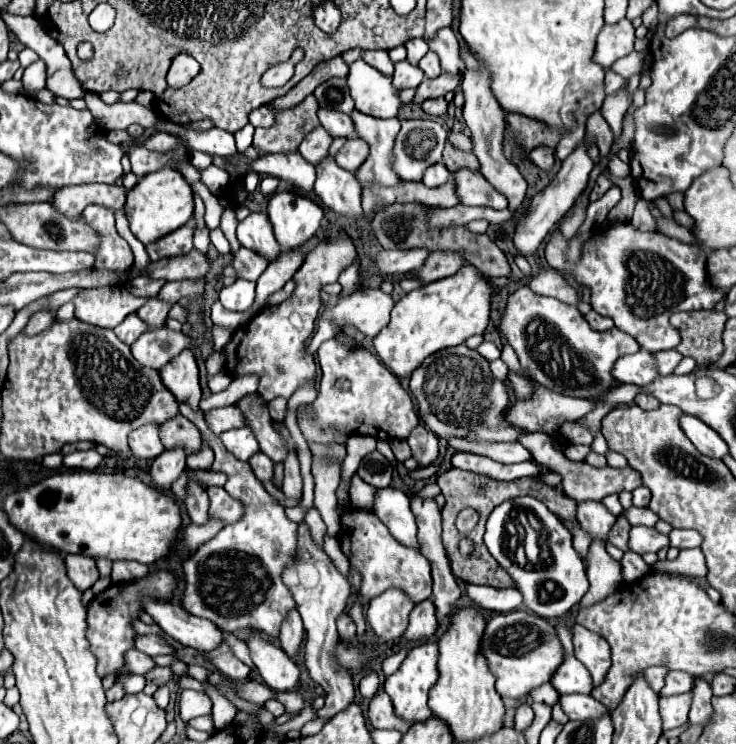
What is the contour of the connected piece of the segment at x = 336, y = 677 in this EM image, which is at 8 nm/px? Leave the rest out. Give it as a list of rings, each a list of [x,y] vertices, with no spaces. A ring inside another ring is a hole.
[[[306,523],[298,525],[298,561],[284,571],[282,575],[284,583],[290,587],[294,599],[296,599],[296,609],[304,621],[306,629],[306,669],[310,677],[319,683],[325,693],[325,705],[316,711],[318,717],[332,717],[338,711],[342,711],[350,701],[354,699],[354,687],[350,681],[350,673],[340,667],[338,659],[334,659],[334,647],[338,643],[338,633],[336,633],[336,619],[344,613],[348,597],[350,597],[350,587],[348,581],[336,571],[328,555],[316,547],[316,543],[310,539]]]

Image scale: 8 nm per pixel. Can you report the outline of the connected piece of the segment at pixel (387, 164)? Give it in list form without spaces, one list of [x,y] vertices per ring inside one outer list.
[[[352,111],[352,121],[356,125],[356,135],[370,145],[370,157],[356,171],[360,185],[362,187],[398,185],[402,179],[392,169],[394,163],[392,149],[394,149],[394,139],[400,131],[400,121],[396,117],[376,119],[360,111]]]

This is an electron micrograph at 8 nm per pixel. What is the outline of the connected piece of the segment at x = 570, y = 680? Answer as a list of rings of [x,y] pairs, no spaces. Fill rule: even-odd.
[[[556,625],[558,641],[562,643],[564,657],[558,665],[558,671],[554,671],[550,683],[560,695],[566,693],[590,693],[592,691],[592,679],[586,667],[574,657],[574,645],[572,645],[572,629],[564,625]]]

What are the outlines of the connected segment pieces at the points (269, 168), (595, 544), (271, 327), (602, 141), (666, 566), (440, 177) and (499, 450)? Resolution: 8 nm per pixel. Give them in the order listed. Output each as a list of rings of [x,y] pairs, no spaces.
[[[296,151],[294,153],[272,153],[260,159],[254,159],[248,167],[248,173],[278,177],[286,181],[286,185],[290,185],[292,189],[304,195],[312,193],[314,181],[316,181],[316,169],[310,163],[306,163]]]
[[[592,541],[592,545],[590,545],[588,557],[586,557],[590,589],[578,603],[578,609],[592,607],[592,603],[602,601],[606,595],[610,595],[610,591],[618,589],[624,583],[620,563],[616,559],[612,559],[602,545],[604,543],[600,543],[600,541]]]
[[[350,239],[330,241],[310,249],[304,257],[302,267],[294,275],[296,289],[292,297],[276,307],[262,309],[244,327],[234,331],[232,339],[222,347],[222,355],[226,357],[226,369],[230,371],[230,375],[232,377],[256,375],[258,395],[262,395],[266,403],[270,403],[276,397],[290,399],[294,391],[304,385],[316,387],[318,383],[316,357],[306,351],[306,341],[312,337],[314,323],[322,307],[320,289],[326,283],[334,283],[340,271],[346,265],[350,265],[354,257],[356,257],[356,249]]]
[[[596,111],[586,125],[586,133],[590,133],[596,141],[598,141],[598,149],[600,149],[600,159],[604,159],[610,153],[612,147],[612,133],[608,129],[608,123],[604,121],[604,117],[600,115],[600,111]]]
[[[682,549],[680,555],[674,561],[658,561],[654,565],[656,571],[664,573],[676,573],[676,575],[686,575],[686,577],[704,577],[706,575],[706,563],[702,551],[696,549]]]
[[[444,163],[432,165],[432,167],[424,173],[424,179],[422,179],[422,183],[424,183],[426,187],[440,187],[440,185],[444,185],[444,183],[448,183],[448,181],[450,181],[450,171],[446,169]]]
[[[450,437],[448,445],[456,451],[466,451],[482,457],[490,457],[498,463],[520,463],[530,461],[532,455],[520,443],[486,443],[486,441],[472,441],[462,437]]]

